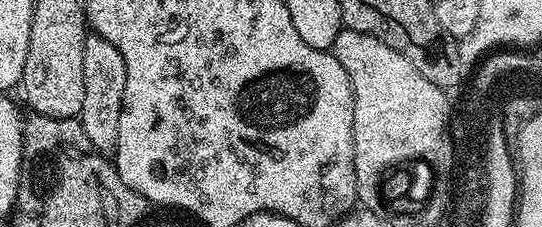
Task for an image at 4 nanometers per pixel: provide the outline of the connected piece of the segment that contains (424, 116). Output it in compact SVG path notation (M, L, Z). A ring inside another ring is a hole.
M344 28L342 32L337 34L333 54L337 58L337 62L341 62L341 66L345 66L345 74L349 74L349 82L353 86L353 158L355 159L355 177L357 178L357 200L364 209L375 210L381 204L381 181L388 170L394 169L404 162L426 162L435 170L445 167L447 160L449 164L453 156L453 144L449 139L449 121L452 119L453 108L452 105L447 105L448 93L444 89L429 82L429 78L422 76L405 57L397 54L397 50L385 46L385 42L381 42L369 34L361 34L354 32L351 28Z

